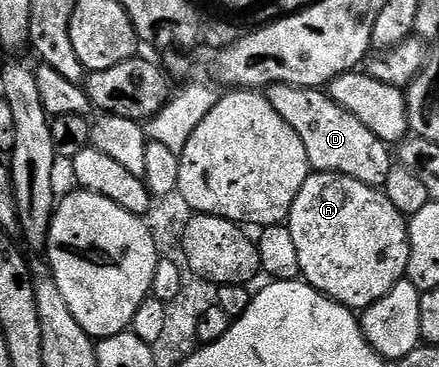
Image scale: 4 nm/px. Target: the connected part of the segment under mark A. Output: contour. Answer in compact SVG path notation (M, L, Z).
M311 172L292 203L284 228L290 232L292 247L296 249L295 266L301 280L351 311L364 310L386 297L388 291L392 291L394 284L403 276L408 248L407 226L390 206L390 202L373 185L353 181L351 177L342 177L339 173Z

